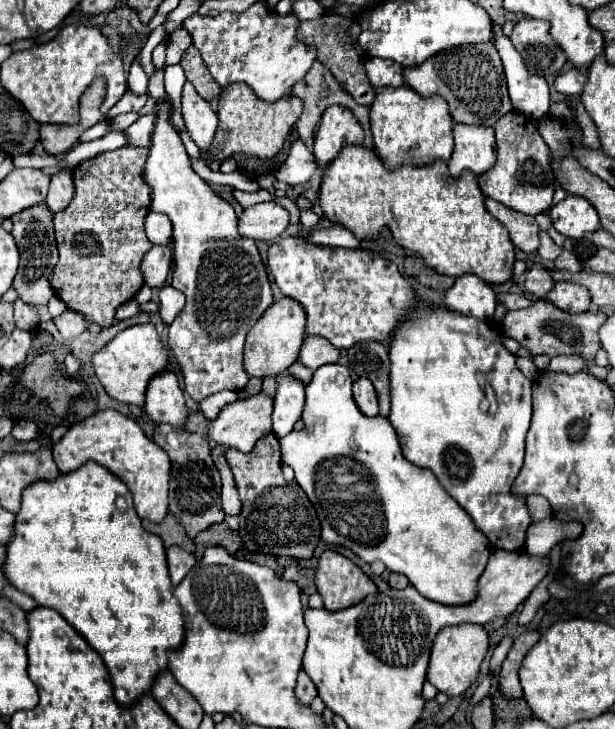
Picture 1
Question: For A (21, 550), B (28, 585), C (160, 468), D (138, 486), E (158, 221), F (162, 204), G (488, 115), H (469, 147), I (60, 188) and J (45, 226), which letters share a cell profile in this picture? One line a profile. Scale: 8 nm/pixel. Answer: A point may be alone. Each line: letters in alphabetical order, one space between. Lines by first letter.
A B
C D
E
F
G
H
I
J

